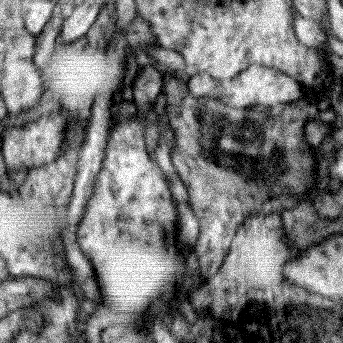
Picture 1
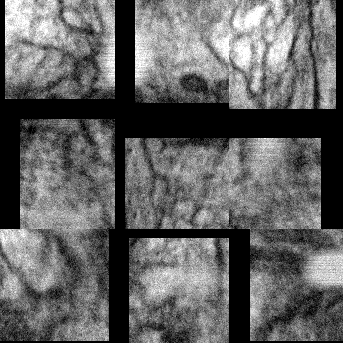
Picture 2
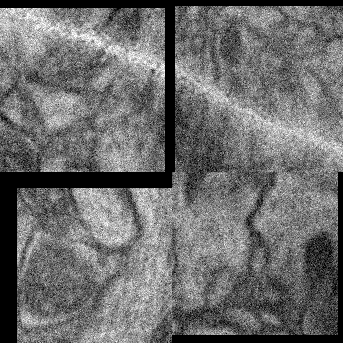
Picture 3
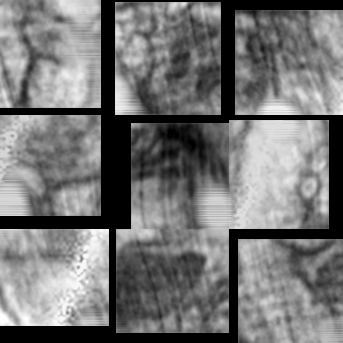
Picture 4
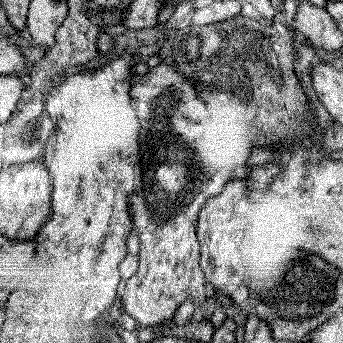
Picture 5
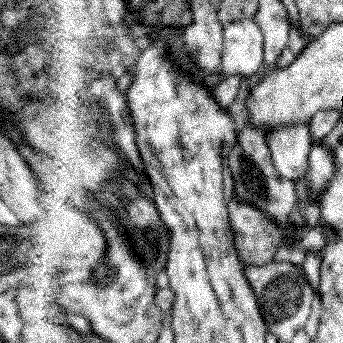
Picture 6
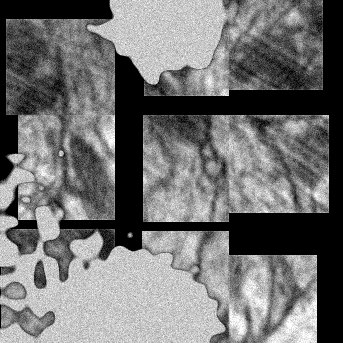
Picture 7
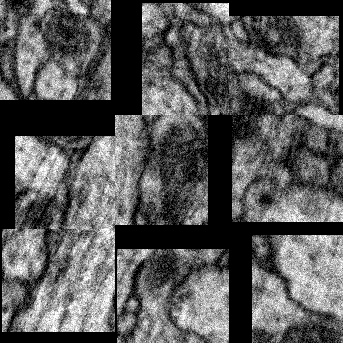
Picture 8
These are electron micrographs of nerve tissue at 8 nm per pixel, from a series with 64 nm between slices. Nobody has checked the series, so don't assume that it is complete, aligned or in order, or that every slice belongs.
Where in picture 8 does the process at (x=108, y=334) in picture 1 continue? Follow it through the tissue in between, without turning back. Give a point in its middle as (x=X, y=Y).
(x=125, y=321)

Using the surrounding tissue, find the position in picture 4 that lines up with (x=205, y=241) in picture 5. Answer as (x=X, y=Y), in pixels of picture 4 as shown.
(x=236, y=128)

